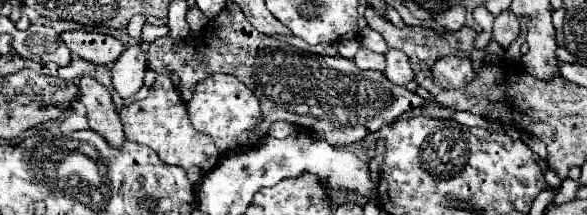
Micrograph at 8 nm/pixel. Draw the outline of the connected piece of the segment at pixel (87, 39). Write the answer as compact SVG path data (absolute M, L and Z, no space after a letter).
M65 31L61 35L65 45L71 53L77 57L95 63L95 65L109 65L117 61L117 57L125 51L123 43L115 37L101 35L101 33L89 33L89 31Z

